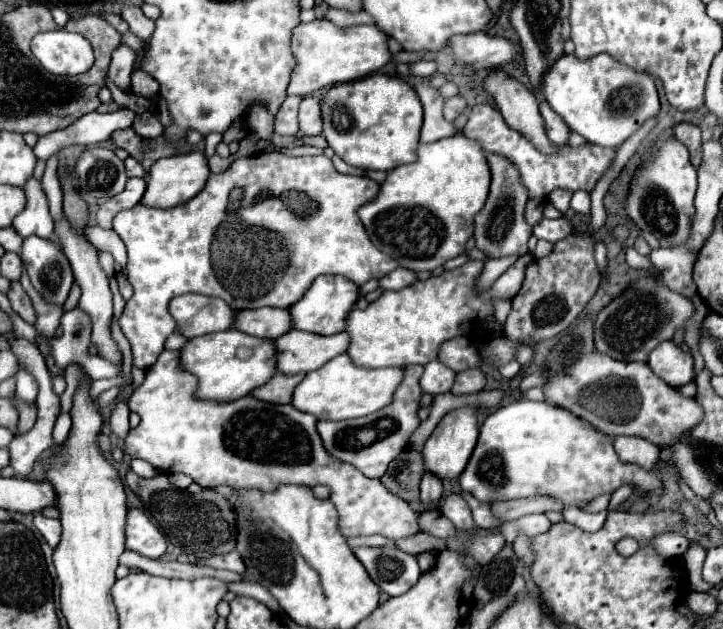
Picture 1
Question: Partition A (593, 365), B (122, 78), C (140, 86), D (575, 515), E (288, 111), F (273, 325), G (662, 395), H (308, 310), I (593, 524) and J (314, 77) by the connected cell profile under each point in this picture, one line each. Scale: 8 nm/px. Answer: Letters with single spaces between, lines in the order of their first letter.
A G
B
C
D I
E
F
H
J

